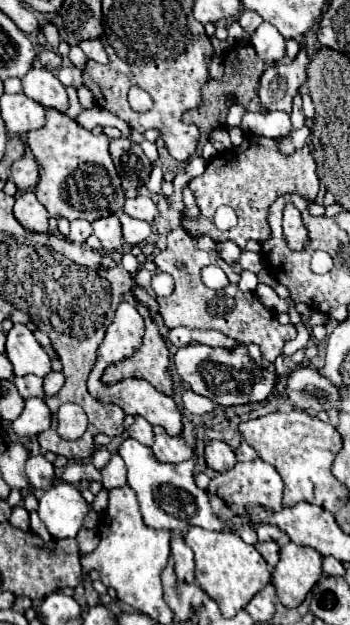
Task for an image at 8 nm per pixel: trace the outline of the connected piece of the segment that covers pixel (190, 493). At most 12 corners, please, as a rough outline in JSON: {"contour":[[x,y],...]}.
{"contour":[[125,439],[119,453],[149,527],[203,527],[257,543],[247,523],[223,527],[193,481],[195,457],[161,465]]}

